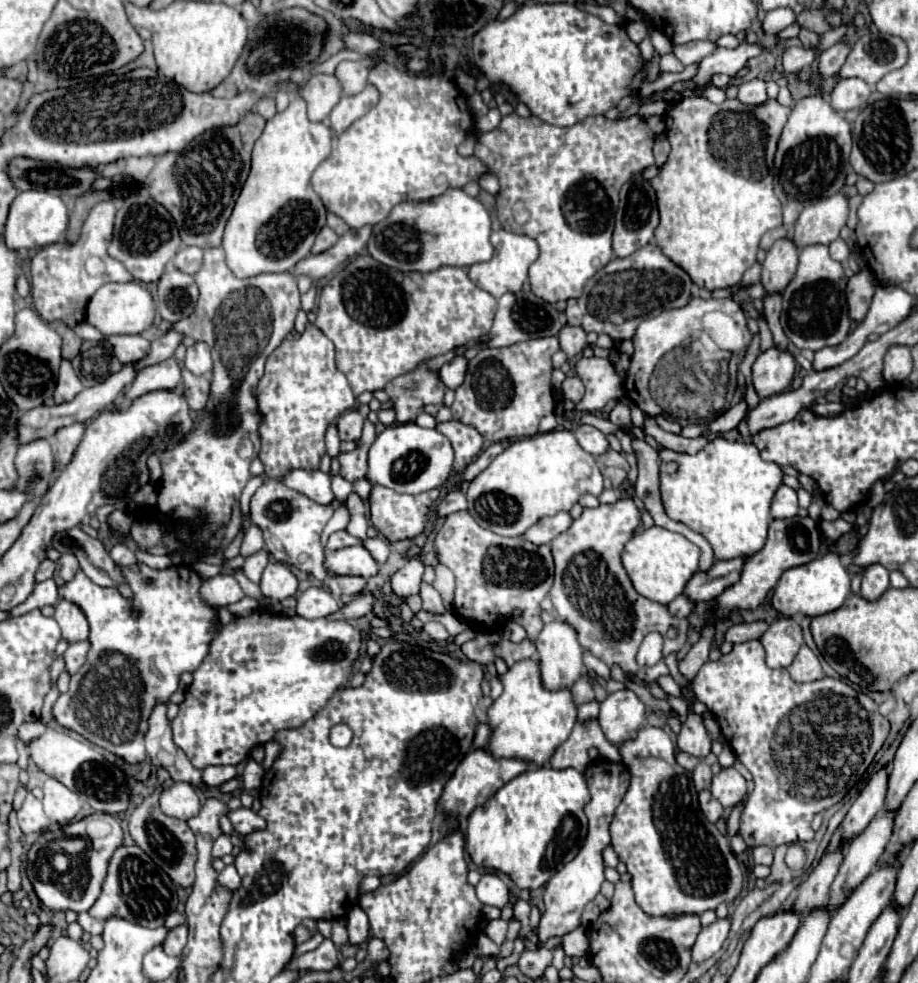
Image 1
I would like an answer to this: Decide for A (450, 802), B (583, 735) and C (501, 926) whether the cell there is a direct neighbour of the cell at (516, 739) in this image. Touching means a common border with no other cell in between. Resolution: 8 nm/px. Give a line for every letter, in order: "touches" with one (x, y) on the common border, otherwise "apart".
A: touches (506, 757)
B: touches (561, 742)
C: apart

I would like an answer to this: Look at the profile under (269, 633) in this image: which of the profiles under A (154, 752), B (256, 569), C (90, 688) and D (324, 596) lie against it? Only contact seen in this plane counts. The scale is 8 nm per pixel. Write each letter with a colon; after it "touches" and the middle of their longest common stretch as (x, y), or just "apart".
A: touches (181, 750)
B: apart
C: touches (208, 651)
D: touches (309, 618)

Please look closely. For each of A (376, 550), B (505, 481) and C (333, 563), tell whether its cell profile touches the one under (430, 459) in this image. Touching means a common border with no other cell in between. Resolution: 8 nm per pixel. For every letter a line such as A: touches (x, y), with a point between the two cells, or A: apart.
A: apart
B: apart
C: apart

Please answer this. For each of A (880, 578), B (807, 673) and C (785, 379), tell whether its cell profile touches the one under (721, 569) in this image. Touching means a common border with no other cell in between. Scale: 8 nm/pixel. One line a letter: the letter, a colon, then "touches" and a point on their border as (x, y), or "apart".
A: apart
B: apart
C: apart

